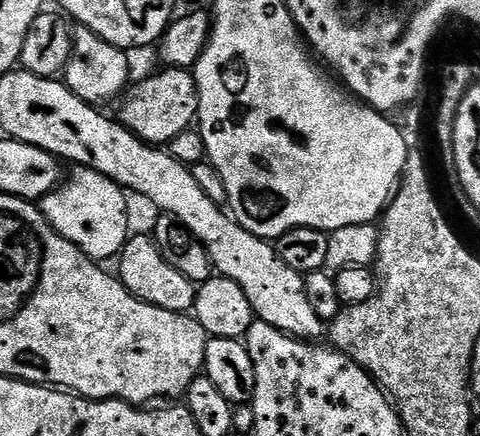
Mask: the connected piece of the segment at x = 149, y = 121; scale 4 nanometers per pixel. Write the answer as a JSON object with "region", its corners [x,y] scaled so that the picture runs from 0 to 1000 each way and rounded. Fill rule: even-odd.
{"region":[[[358,158],[342,170],[350,172],[317,172],[296,183],[283,218],[269,216],[248,239],[248,280],[319,333],[356,330],[371,305],[394,298],[410,280],[417,259],[417,209],[408,202],[406,170],[392,158]]]}

